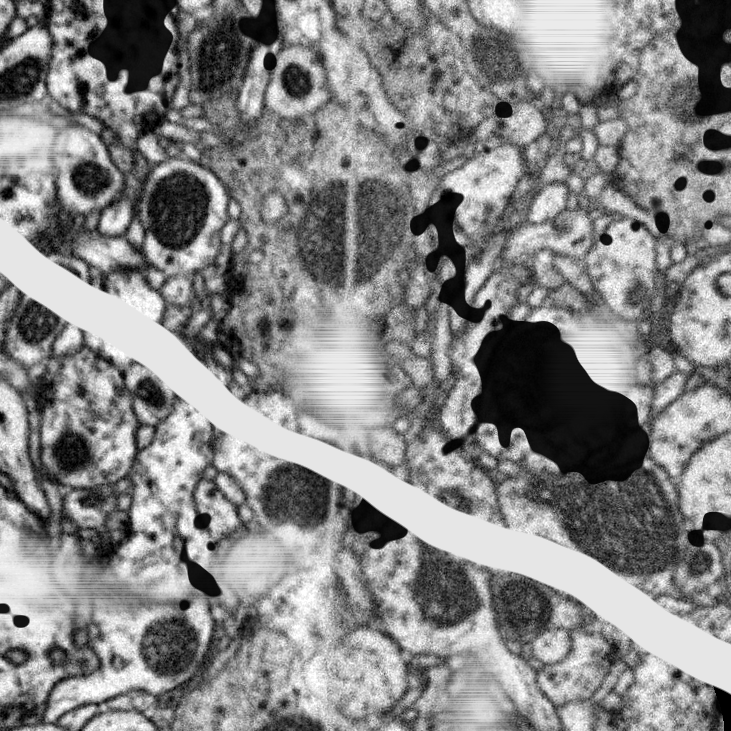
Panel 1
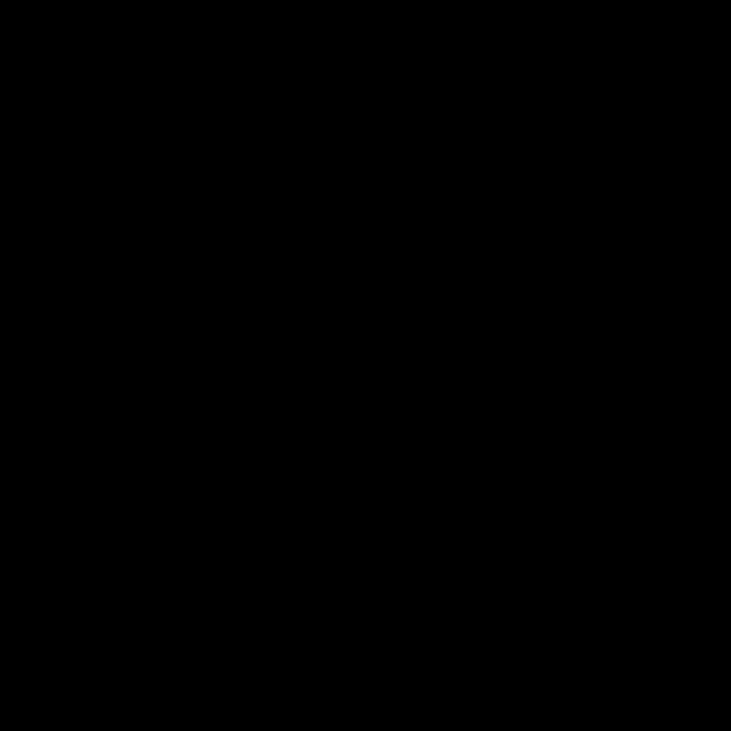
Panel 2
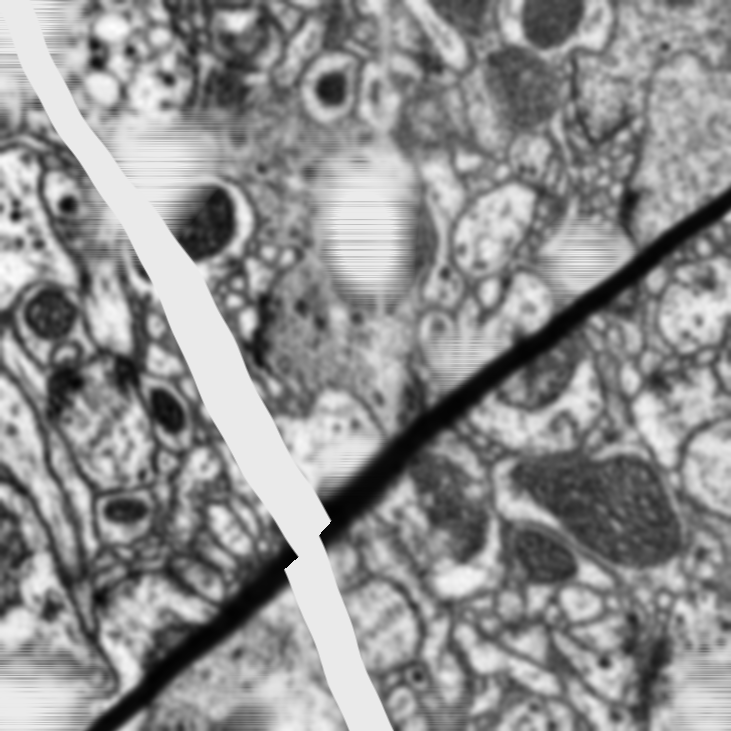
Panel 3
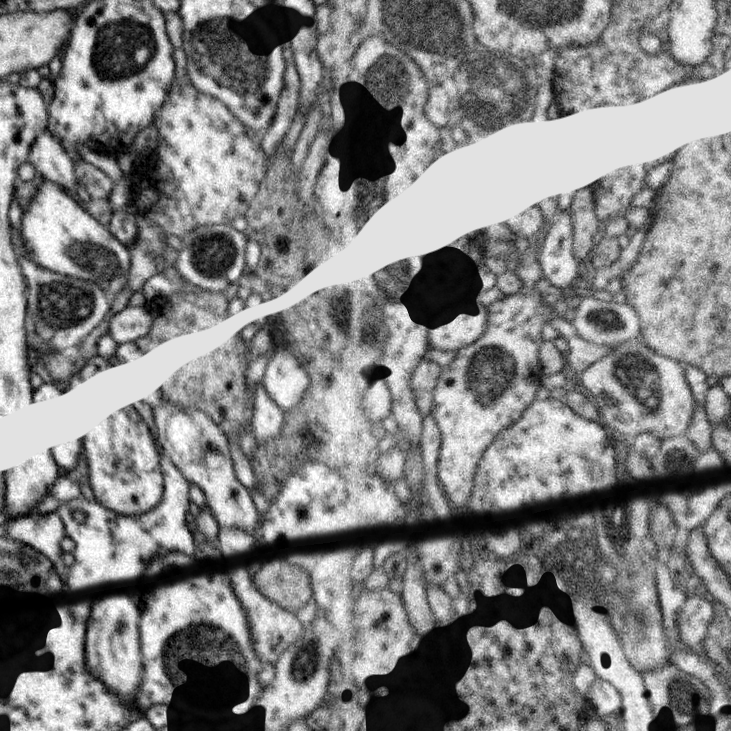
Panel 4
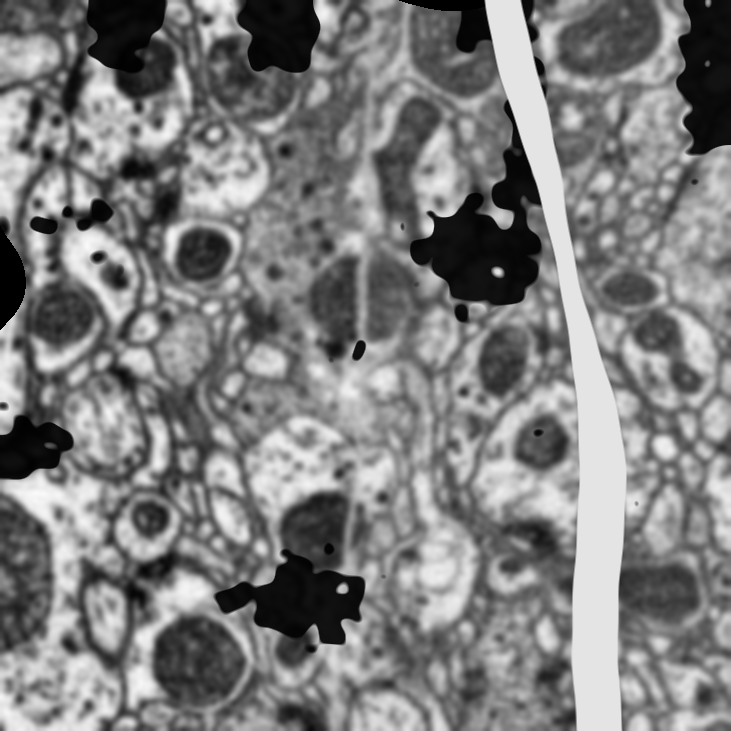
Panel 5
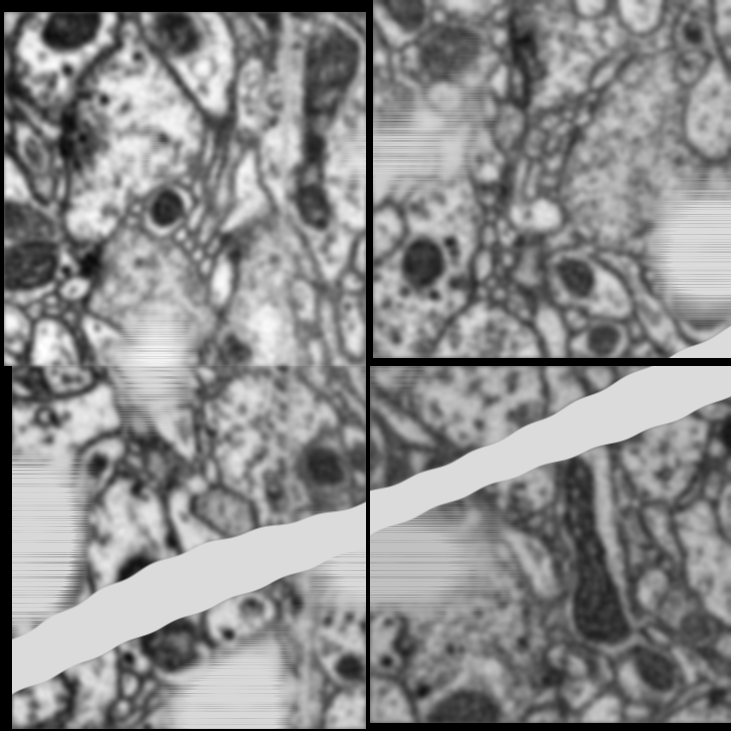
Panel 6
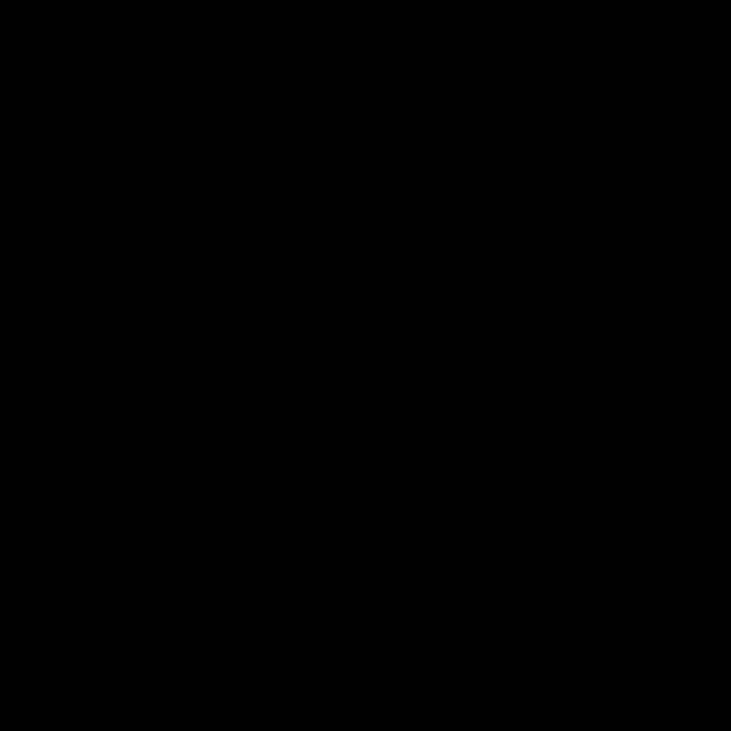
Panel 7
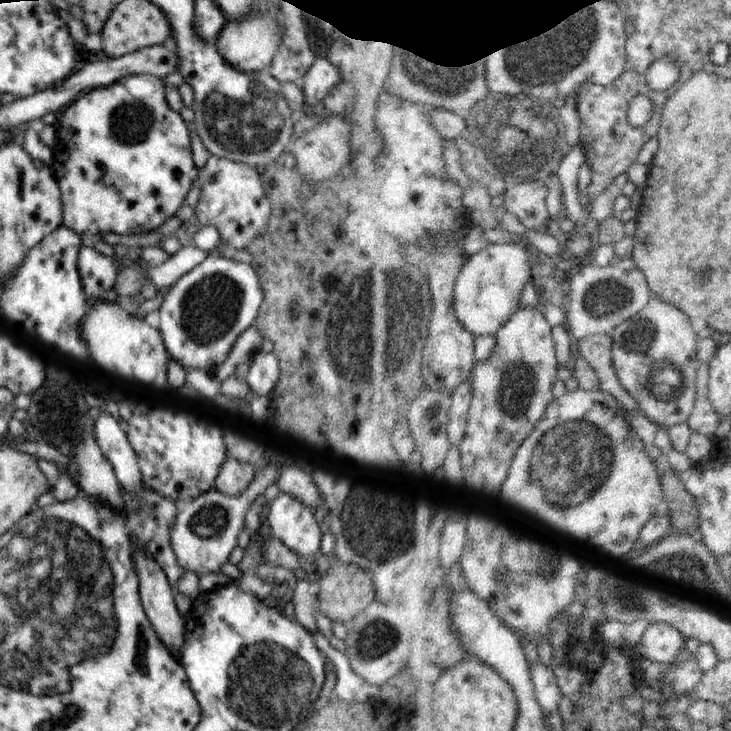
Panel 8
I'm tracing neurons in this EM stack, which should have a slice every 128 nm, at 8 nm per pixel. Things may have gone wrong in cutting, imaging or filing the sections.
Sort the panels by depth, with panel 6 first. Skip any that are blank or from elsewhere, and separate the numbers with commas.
6, 4, 5, 8, 3, 1

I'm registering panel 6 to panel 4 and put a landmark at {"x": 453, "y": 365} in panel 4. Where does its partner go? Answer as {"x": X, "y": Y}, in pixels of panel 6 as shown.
{"x": 385, "y": 267}

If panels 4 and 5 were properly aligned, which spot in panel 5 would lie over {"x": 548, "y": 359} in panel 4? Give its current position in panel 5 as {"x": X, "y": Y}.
{"x": 556, "y": 334}

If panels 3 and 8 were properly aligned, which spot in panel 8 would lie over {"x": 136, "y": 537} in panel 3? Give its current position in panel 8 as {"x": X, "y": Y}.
{"x": 206, "y": 552}

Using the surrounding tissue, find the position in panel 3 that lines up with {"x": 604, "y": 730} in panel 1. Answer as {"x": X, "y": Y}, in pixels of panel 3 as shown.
{"x": 633, "y": 688}

